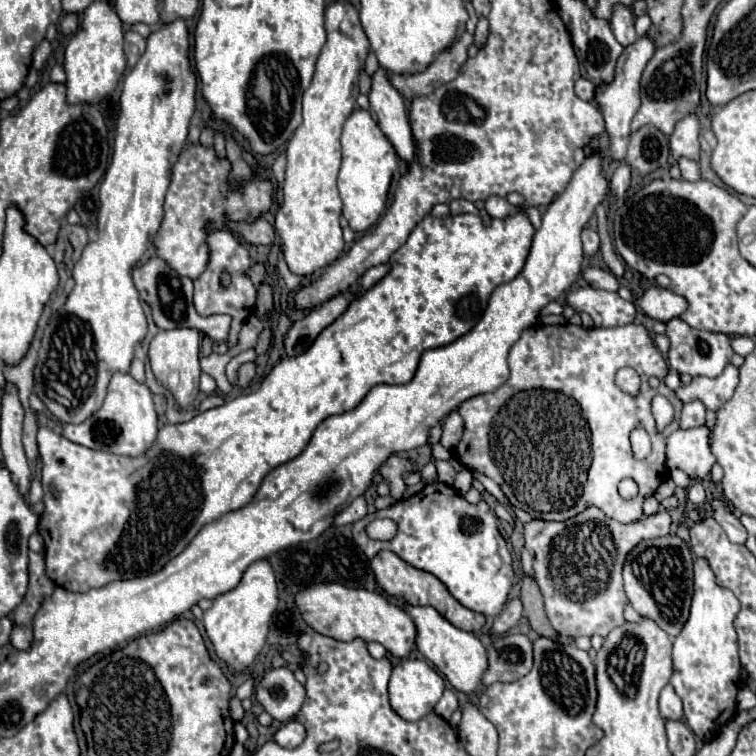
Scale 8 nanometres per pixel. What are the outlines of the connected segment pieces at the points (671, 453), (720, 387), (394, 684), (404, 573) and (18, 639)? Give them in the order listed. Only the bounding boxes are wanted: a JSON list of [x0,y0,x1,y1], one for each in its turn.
[[665,428,715,480],[677,364,739,412],[389,658,443,722],[371,550,485,632],[11,626,33,650]]

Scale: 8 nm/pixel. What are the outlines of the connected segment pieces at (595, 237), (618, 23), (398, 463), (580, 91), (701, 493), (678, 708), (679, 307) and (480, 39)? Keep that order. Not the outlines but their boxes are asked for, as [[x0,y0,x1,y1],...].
[[581,228,599,256],[611,4,637,46],[379,454,405,500],[575,78,595,102],[687,482,705,508],[659,684,683,720],[635,286,687,322],[475,18,489,48]]

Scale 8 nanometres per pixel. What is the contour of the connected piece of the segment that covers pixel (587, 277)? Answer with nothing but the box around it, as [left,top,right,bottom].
[581,266,619,292]

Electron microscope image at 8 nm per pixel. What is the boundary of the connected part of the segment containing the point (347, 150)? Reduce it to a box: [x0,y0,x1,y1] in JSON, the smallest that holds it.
[337,108,397,232]

